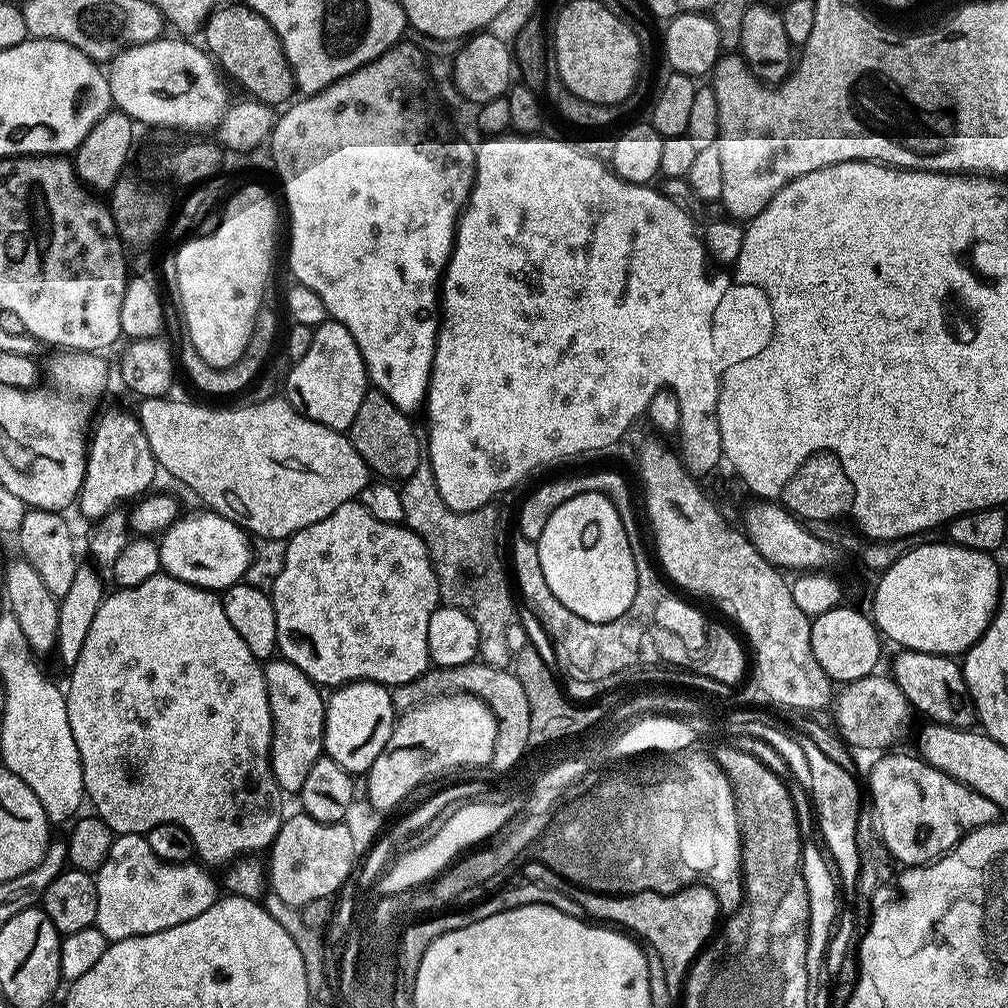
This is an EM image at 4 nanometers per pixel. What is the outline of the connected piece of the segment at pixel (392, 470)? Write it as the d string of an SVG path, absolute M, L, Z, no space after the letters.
M369 390L362 398L362 406L358 406L358 414L354 414L350 439L354 450L362 454L377 477L389 482L401 482L410 479L419 470L420 460L422 464L422 440L416 437L412 419L409 413L394 406L385 392Z

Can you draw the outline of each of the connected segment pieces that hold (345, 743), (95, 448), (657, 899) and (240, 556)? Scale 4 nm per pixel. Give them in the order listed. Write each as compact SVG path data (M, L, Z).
M354 680L339 685L324 706L324 752L351 774L368 773L375 759L384 753L398 717L393 693L372 680Z
M112 408L97 424L95 421L88 445L88 466L80 487L78 509L89 522L95 522L105 512L124 502L120 500L135 501L143 497L149 491L147 488L155 482L156 472L156 459L150 450L150 442L146 442L146 434L135 411L123 412L120 408Z
M532 862L529 866L527 879L538 886L550 886L550 890L570 893L577 909L583 913L585 911L587 917L619 926L639 937L649 949L652 947L651 951L662 962L662 970L666 970L666 986L670 986L676 994L683 993L689 968L711 941L708 939L714 936L718 928L716 919L721 919L722 916L720 899L703 882L692 882L689 888L680 888L677 892L661 890L609 895L603 892L590 892L579 886L574 887L572 881L565 880L554 870L539 862Z
M199 510L189 516L181 515L162 532L158 543L160 545L160 567L165 573L182 582L192 584L196 588L209 590L223 590L241 583L245 579L247 570L252 562L252 540L249 533L236 525L233 520L211 510Z

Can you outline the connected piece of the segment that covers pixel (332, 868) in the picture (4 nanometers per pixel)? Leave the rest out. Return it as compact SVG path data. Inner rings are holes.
M307 814L299 815L290 817L277 832L275 829L272 857L266 860L266 880L272 894L301 909L306 902L314 902L314 898L335 897L349 883L358 864L358 855L348 825L343 822L327 824Z

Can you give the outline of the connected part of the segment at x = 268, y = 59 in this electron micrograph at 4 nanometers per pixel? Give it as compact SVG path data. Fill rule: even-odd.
M234 2L208 15L208 21L202 29L203 36L202 44L209 57L221 69L224 67L230 75L236 76L237 82L248 91L245 93L251 99L269 106L284 106L293 99L292 67L282 50L282 42L274 26L270 26L270 22L249 8L247 3Z

